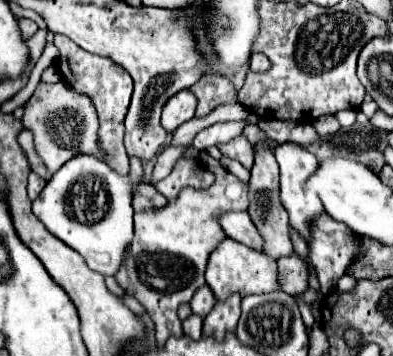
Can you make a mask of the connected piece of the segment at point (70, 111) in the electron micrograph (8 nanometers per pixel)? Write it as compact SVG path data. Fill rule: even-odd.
M39 82L37 90L33 96L27 100L23 106L25 114L21 118L23 128L33 132L35 138L35 152L43 160L45 168L49 174L55 174L67 160L79 154L95 156L105 160L105 152L99 148L99 118L95 112L93 102L89 96L77 92L71 84L67 82L57 82L57 84L45 84Z

